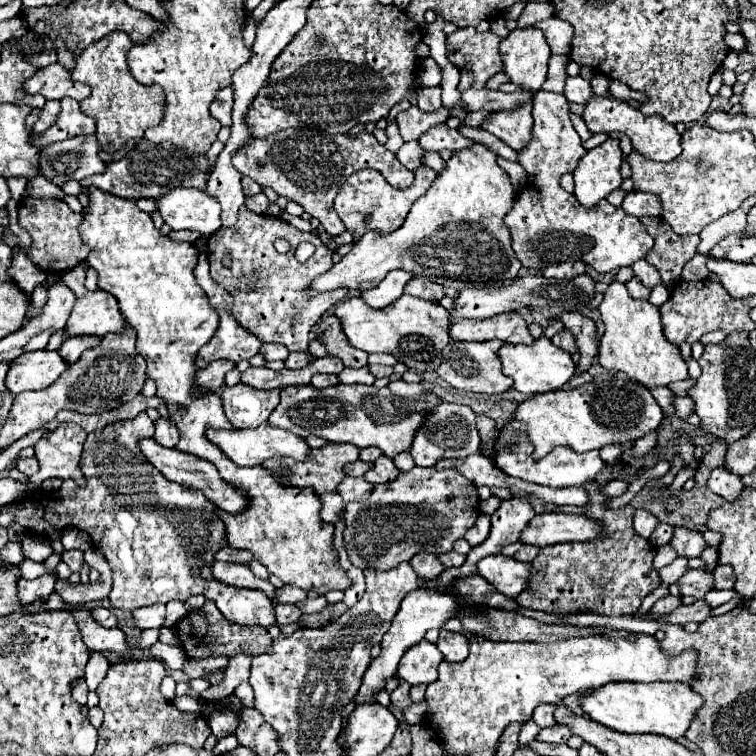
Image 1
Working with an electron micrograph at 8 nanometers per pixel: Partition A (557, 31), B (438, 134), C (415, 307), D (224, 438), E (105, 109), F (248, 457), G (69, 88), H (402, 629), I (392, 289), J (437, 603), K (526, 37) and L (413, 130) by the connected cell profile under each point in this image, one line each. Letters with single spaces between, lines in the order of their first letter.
A
B
C
D F
E
G
H J
I
K
L

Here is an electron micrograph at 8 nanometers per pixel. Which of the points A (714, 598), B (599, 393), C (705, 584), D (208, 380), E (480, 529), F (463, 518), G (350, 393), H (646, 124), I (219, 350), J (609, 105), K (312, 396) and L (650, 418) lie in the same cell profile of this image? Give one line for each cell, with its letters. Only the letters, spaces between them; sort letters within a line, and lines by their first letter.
A
B L
C
D
E
F
G K
H J
I

